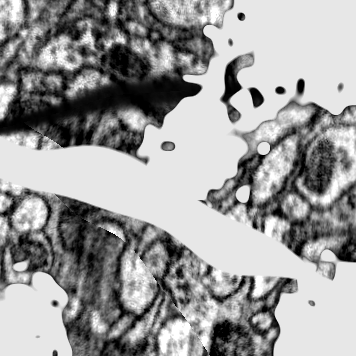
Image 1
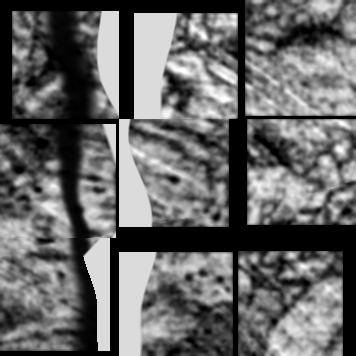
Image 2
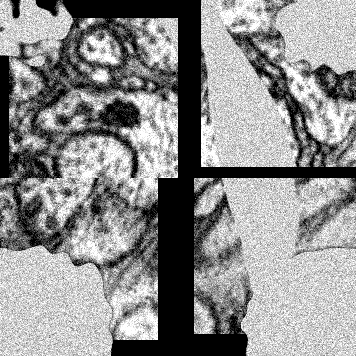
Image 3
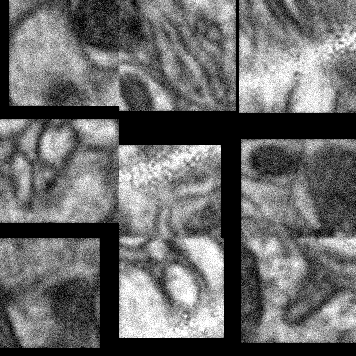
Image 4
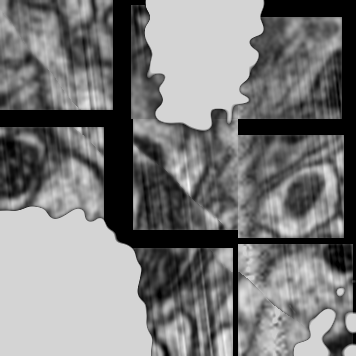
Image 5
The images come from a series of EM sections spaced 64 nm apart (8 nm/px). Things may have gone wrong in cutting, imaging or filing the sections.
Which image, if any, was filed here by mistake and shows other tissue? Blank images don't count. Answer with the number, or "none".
2

